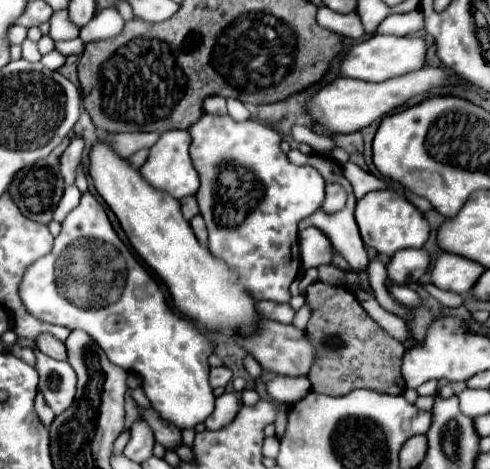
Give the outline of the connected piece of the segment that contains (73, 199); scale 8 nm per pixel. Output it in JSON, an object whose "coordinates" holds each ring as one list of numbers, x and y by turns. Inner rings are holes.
{"coordinates":[[66,186,64,196,62,196,62,200,60,200,60,204,58,204,56,212,54,212,54,220,62,222,62,220,66,218,66,214,68,214,72,208,78,206,78,200,80,200,80,190,78,190,76,186]]}

